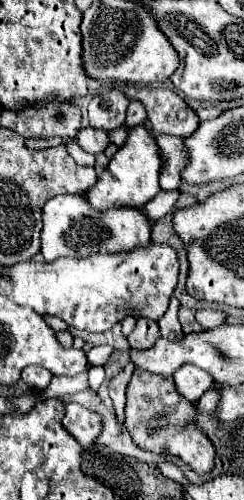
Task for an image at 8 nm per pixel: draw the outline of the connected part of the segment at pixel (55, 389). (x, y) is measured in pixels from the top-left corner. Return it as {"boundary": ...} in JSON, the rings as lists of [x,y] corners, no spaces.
{"boundary":[[[88,365],[88,369],[84,373],[76,376],[53,376],[50,385],[46,391],[40,391],[40,399],[58,398],[63,399],[65,396],[73,395],[88,387],[88,371],[92,368]]]}

